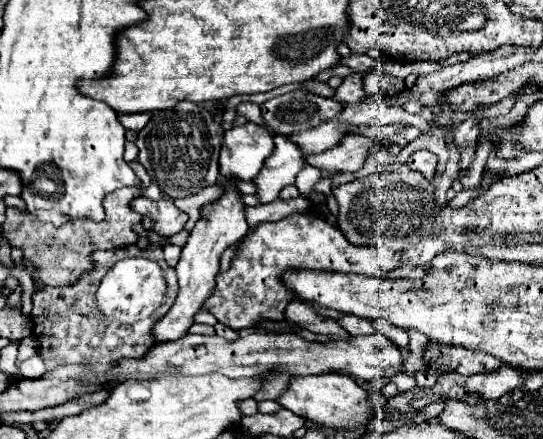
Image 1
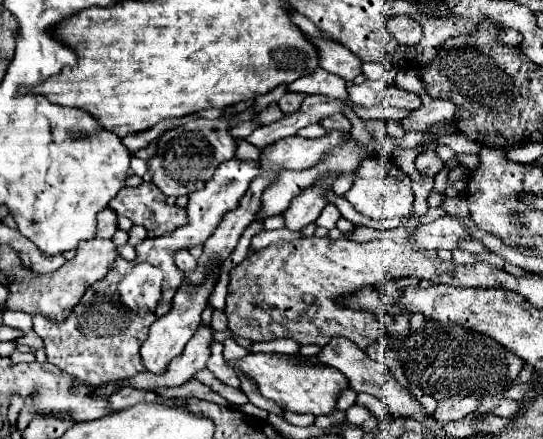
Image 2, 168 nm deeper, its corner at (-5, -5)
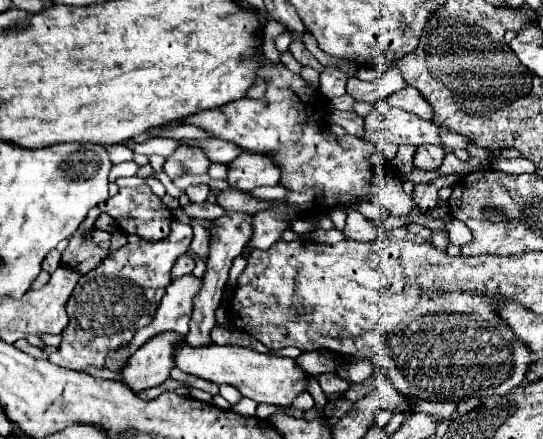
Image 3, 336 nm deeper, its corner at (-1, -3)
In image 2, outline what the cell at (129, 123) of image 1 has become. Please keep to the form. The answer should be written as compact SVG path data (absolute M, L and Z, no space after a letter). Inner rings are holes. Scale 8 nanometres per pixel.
M182 117L167 119L157 123L155 127L147 129L147 131L131 133L131 135L127 135L127 137L123 139L123 143L125 143L125 147L129 147L129 151L133 153L133 151L137 151L137 149L141 149L141 147L147 147L147 145L149 145L151 141L155 141L155 139L157 139L157 137L159 137L171 123L178 122L181 119Z

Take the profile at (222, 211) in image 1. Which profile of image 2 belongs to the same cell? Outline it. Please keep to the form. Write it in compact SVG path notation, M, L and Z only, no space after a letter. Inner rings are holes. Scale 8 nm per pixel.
M211 259L205 279L199 285L191 285L191 283L181 283L181 287L177 289L177 295L173 297L173 307L171 311L157 319L151 327L149 327L149 335L145 339L145 343L141 345L141 357L145 363L145 369L151 373L163 373L165 367L169 365L171 359L175 359L177 355L181 355L183 347L187 345L187 341L195 335L199 323L201 323L201 313L207 307L209 295L213 293L217 281L219 281L219 271L221 271L221 261L219 259Z

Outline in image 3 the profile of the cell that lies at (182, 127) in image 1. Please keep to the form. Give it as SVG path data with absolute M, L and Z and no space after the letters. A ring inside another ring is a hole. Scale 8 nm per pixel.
M181 145L165 163L165 173L175 179L179 175L185 175L185 173L193 173L193 175L201 175L201 173L207 173L209 169L209 159L205 157L205 153L201 149L195 149L195 147L187 147L187 145Z

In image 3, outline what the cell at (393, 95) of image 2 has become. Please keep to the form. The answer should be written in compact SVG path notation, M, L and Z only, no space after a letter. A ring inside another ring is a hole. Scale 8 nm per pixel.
M405 87L401 93L393 93L393 97L389 97L387 103L391 107L399 107L399 109L405 109L409 113L415 113L421 119L431 119L433 117L433 107L413 87Z

